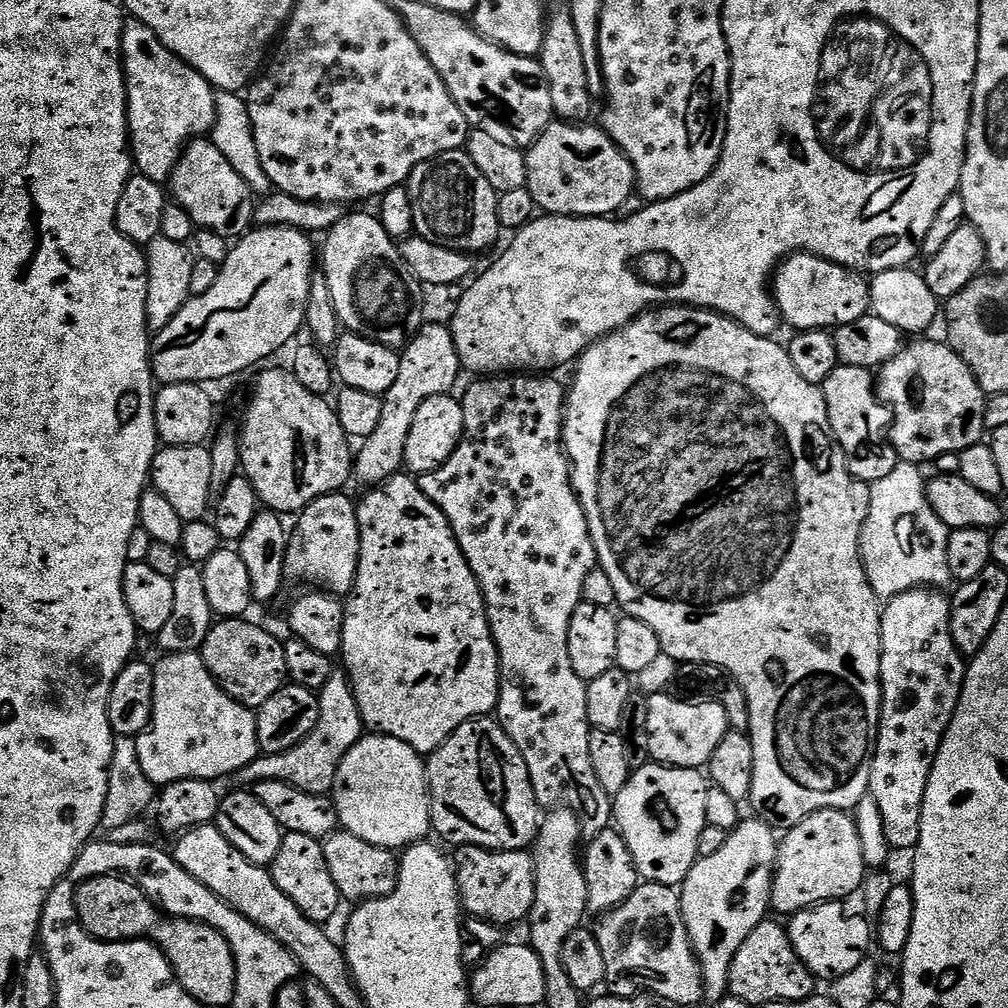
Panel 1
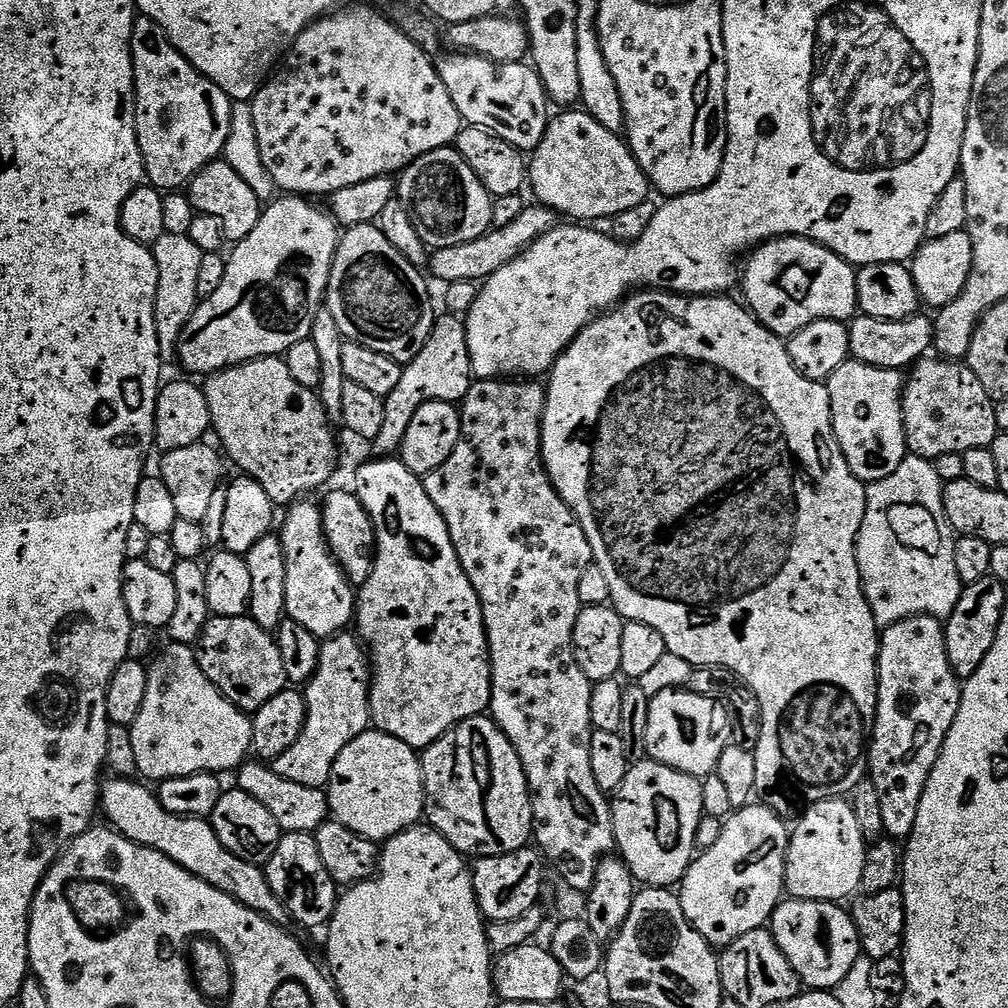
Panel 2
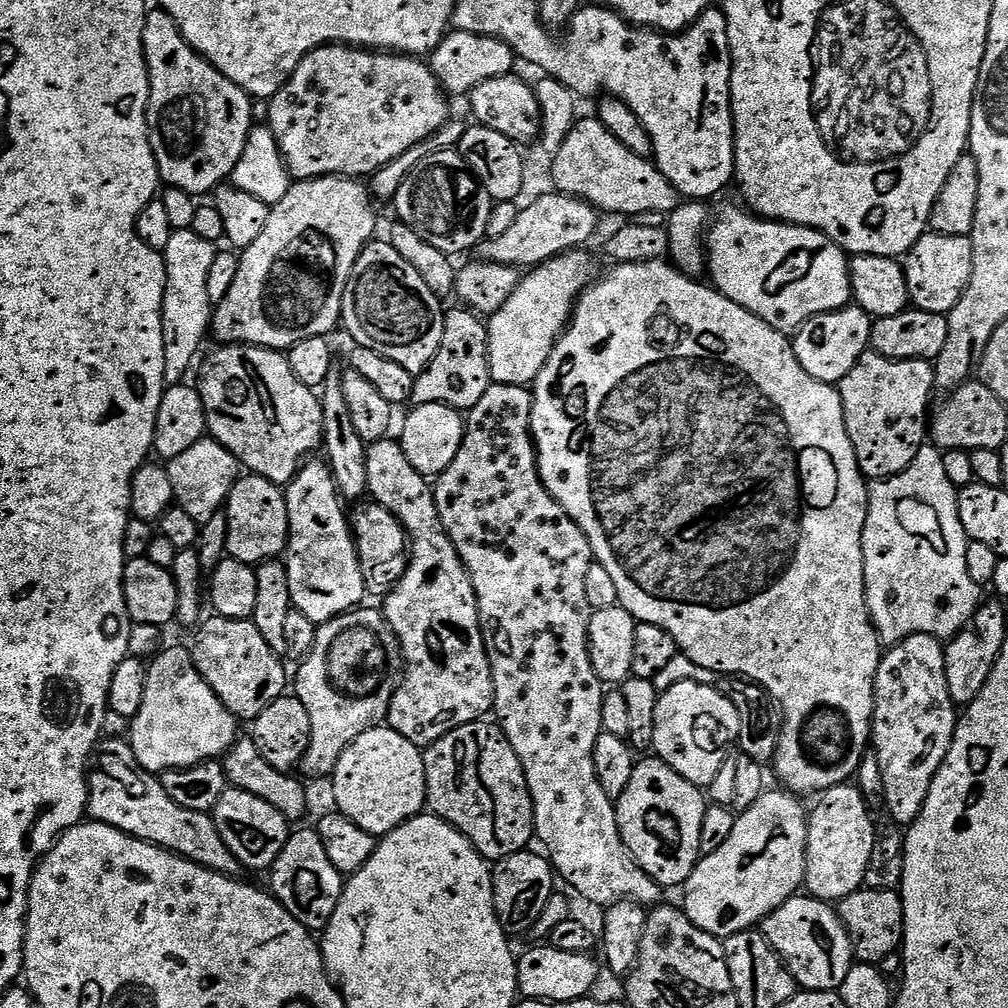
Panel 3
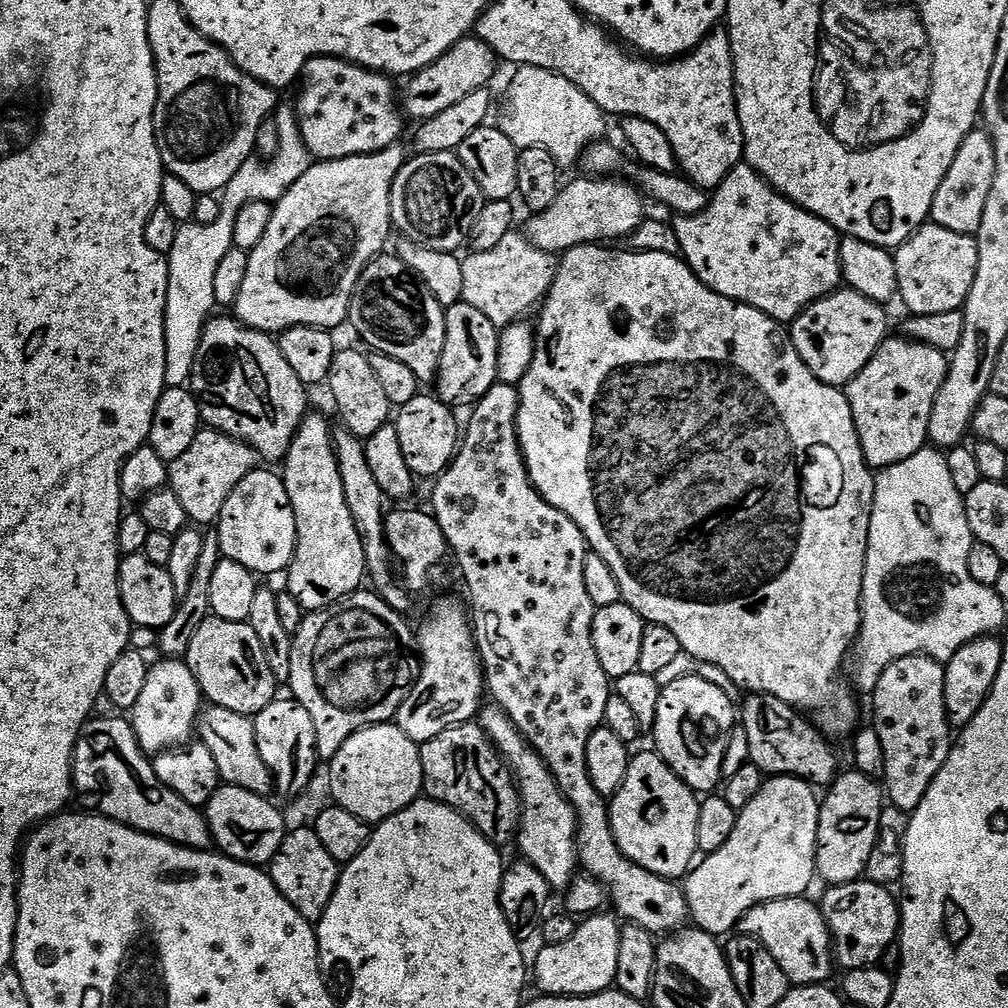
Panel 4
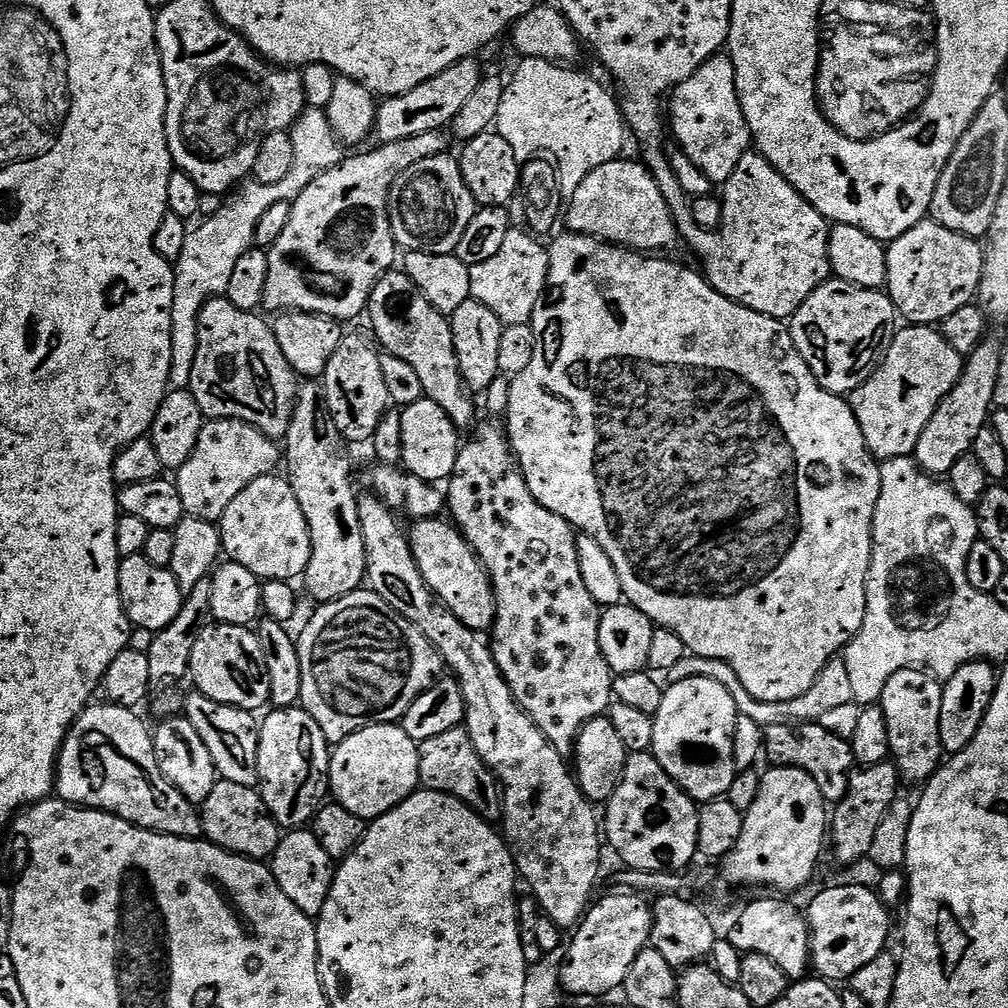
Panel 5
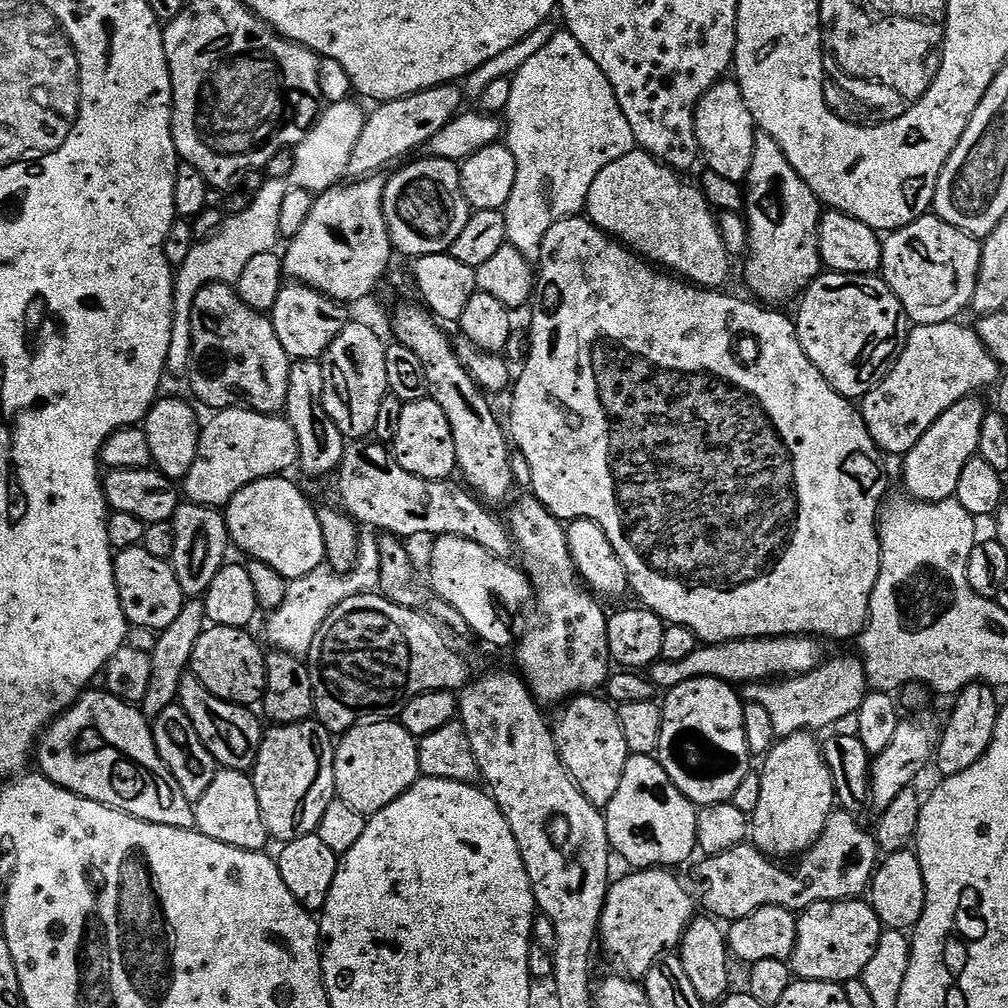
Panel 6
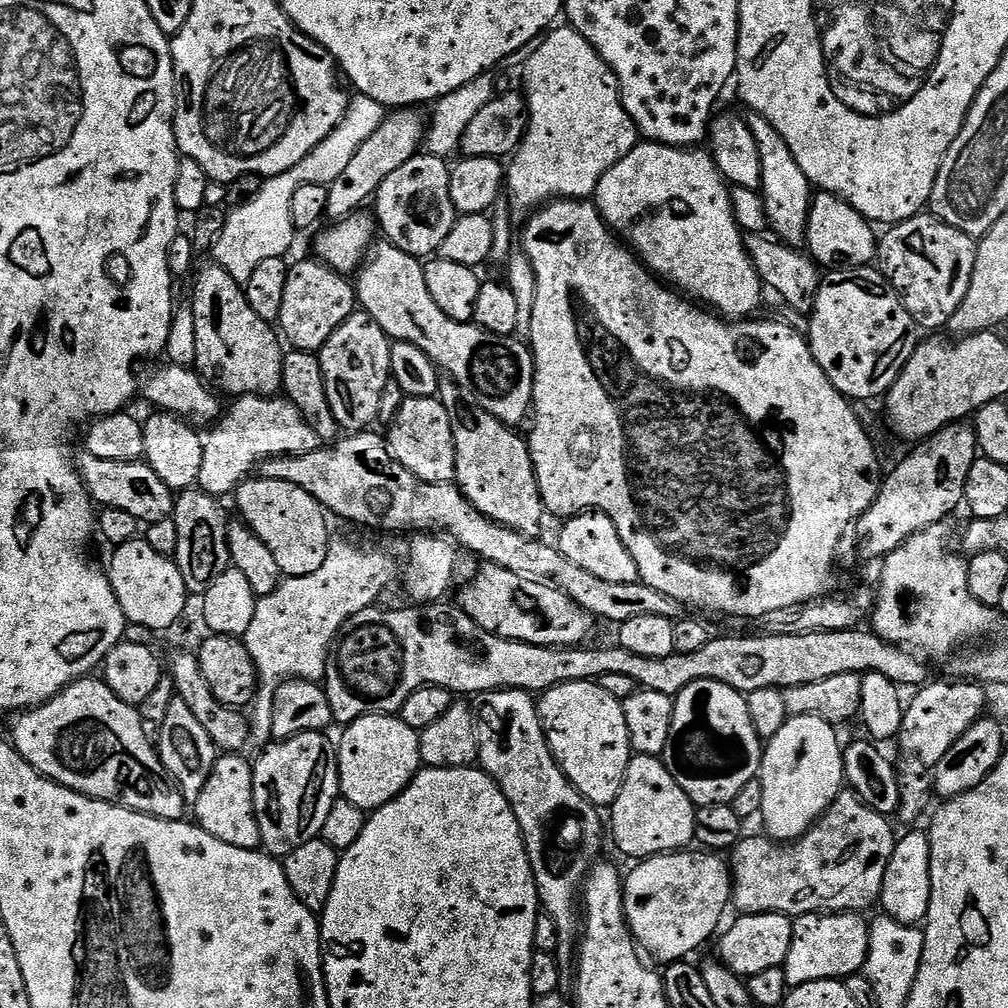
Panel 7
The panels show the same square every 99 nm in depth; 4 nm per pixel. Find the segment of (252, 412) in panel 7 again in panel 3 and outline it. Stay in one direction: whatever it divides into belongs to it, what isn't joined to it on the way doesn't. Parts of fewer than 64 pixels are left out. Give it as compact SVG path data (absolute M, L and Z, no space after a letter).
M211 438L194 442L190 450L167 461L166 467L170 474L170 486L174 486L175 507L186 510L186 514L190 514L190 518L194 518L194 522L202 526L227 505L228 495L242 475L242 466L236 461L234 454L230 454L226 446Z

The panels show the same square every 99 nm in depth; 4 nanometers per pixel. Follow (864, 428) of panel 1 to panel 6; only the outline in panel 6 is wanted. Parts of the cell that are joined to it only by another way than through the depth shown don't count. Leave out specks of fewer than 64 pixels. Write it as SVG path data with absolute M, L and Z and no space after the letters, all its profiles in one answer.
M960 322L917 324L909 331L890 374L886 374L886 378L878 382L878 386L874 386L870 394L863 396L858 411L864 418L864 425L870 438L881 453L888 455L889 452L890 455L900 458L916 445L918 438L922 438L922 434L926 434L930 426L934 426L934 422L938 422L942 414L946 414L946 410L950 410L950 406L954 406L954 402L964 400L973 394L980 394L983 388L991 389L1001 375L1000 365L982 346L982 342L971 327L963 328Z

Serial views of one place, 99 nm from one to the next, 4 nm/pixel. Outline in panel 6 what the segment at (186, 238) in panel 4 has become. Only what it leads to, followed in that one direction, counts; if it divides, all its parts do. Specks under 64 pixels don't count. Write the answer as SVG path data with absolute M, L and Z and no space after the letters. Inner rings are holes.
M340 100L330 107L327 105L308 131L306 138L294 150L295 166L288 177L289 185L306 189L313 194L328 191L329 188L339 185L348 173L350 156L366 120L365 109L362 110L350 100ZM268 182L268 185L252 200L252 205L245 212L232 216L209 240L201 239L190 250L186 262L174 272L174 291L172 293L172 341L168 355L167 375L187 377L192 364L192 303L197 294L207 284L236 285L246 270L250 258L257 254L266 254L277 247L280 240L278 214L282 211L282 198L285 189L279 183Z

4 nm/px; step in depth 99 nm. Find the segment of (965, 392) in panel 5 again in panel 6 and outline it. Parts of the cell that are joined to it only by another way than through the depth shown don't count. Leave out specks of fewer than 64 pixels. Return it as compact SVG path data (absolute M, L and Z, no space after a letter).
M975 395L954 402L946 414L918 438L918 442L903 457L904 488L913 501L933 504L951 500L958 490L958 480L966 464L978 453L978 434L982 434L982 422L986 415L984 404Z

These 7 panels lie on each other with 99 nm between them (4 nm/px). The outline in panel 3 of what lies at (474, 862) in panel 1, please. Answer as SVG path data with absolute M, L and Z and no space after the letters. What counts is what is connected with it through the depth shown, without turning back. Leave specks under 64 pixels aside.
M525 850L515 852L506 858L495 861L492 868L492 888L494 889L494 906L500 919L500 925L509 937L524 936L537 922L546 904L553 894L552 861L539 851Z

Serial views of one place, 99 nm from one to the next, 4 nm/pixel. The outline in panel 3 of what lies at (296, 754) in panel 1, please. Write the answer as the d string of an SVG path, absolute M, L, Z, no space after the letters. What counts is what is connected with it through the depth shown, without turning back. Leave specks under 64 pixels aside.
M368 607L354 608L319 625L314 644L294 672L294 695L310 714L310 742L298 768L312 780L331 777L344 751L378 722L387 721L388 706L402 675L400 640L383 611Z

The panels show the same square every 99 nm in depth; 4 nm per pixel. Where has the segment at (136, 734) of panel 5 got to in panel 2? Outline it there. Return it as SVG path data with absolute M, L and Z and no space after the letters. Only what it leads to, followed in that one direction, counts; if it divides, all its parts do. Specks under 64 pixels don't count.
M112 778L102 788L102 812L108 815L107 823L127 840L141 844L147 848L166 854L178 866L182 866L190 874L202 878L210 886L222 890L222 894L230 894L242 906L255 912L261 912L267 920L281 926L289 923L290 917L284 903L277 898L268 881L268 873L259 864L251 864L238 854L226 850L216 837L211 823L199 816L179 816L162 806L159 795L152 792L147 783L135 784L132 778Z

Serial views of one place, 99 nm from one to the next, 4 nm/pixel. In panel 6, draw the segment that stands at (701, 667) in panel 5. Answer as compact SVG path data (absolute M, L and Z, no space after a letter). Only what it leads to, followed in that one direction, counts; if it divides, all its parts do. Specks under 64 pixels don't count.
M827 659L814 671L804 676L791 677L779 682L757 682L747 685L745 699L762 706L774 723L777 739L793 736L794 733L819 732L846 718L851 719L865 700L870 685L861 659Z

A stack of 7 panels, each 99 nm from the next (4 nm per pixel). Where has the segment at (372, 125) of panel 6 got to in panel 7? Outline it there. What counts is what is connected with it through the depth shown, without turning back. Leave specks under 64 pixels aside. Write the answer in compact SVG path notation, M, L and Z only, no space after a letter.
M415 107L389 111L378 130L359 146L345 173L328 185L328 216L333 221L343 220L353 212L361 211L364 203L375 197L385 178L418 155L426 139L426 120L416 112L419 111Z

